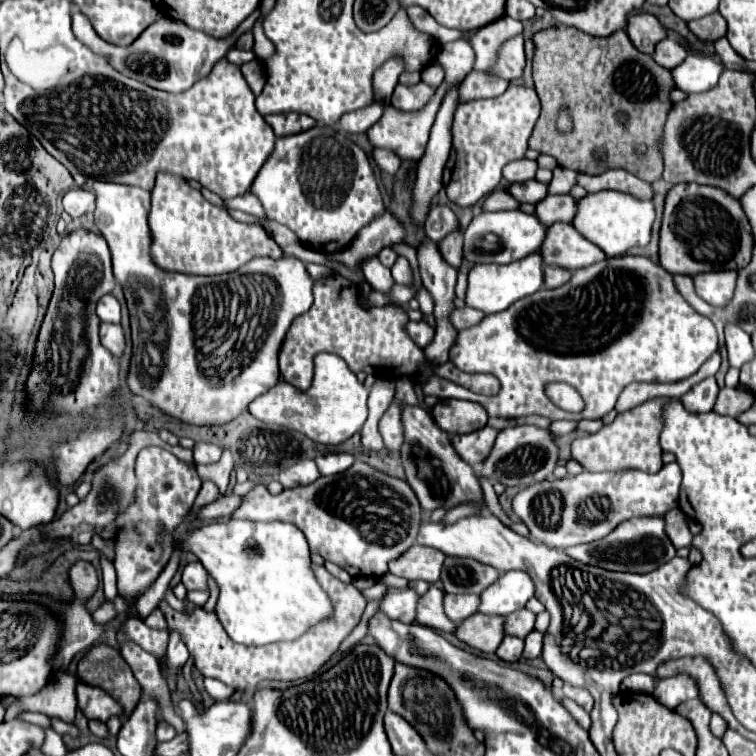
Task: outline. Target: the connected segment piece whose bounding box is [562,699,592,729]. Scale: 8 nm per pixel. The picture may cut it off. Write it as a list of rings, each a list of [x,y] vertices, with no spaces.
[[[564,699],[562,701],[562,705],[568,709],[568,713],[580,723],[580,727],[584,727],[584,729],[590,729],[590,725],[592,725],[592,719],[590,719],[590,715],[578,705],[578,703],[574,703],[574,701],[570,701],[570,699]]]

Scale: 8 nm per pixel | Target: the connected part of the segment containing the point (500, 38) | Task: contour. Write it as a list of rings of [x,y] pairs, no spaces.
[[[508,15],[500,17],[496,23],[490,23],[482,29],[470,33],[468,41],[476,53],[474,71],[492,67],[496,61],[496,49],[500,47],[500,43],[504,43],[508,37],[512,37],[516,33],[522,33],[522,21],[512,19]]]

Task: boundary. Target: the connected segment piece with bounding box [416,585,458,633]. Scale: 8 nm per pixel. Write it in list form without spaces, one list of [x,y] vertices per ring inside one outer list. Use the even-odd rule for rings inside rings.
[[[434,585],[428,589],[426,595],[422,595],[420,605],[418,605],[418,613],[416,613],[416,621],[420,625],[426,625],[430,629],[438,629],[438,631],[446,631],[446,633],[454,633],[456,631],[456,623],[452,623],[452,619],[448,619],[448,615],[444,613],[444,591],[436,589]]]

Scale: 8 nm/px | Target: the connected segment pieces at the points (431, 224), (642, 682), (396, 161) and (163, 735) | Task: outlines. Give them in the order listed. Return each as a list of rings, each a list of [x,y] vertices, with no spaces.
[[[436,205],[428,213],[424,229],[426,229],[426,235],[428,235],[430,241],[440,243],[446,235],[458,231],[458,217],[452,213],[450,207]]]
[[[634,673],[634,675],[628,675],[624,681],[622,681],[622,691],[640,691],[640,693],[650,693],[654,691],[656,687],[656,679],[652,675],[646,675],[646,673]]]
[[[374,149],[374,153],[372,153],[372,157],[374,157],[374,161],[376,161],[376,165],[382,169],[382,171],[386,171],[386,173],[390,173],[390,175],[394,175],[394,173],[398,173],[398,169],[402,167],[402,159],[394,153],[394,151],[388,151],[388,149]]]
[[[158,719],[158,727],[156,727],[156,739],[158,739],[158,743],[170,741],[170,739],[174,739],[174,735],[176,735],[174,727],[170,723],[166,723],[164,719]]]

